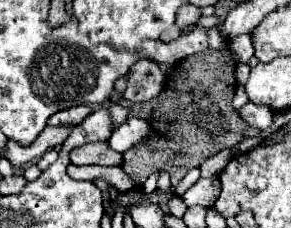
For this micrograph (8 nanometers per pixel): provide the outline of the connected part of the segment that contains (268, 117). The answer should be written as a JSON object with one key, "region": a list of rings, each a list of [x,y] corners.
{"region":[[[248,101],[242,109],[240,109],[240,117],[250,125],[256,127],[260,131],[270,129],[274,125],[274,113],[262,105],[254,105],[252,101]]]}

